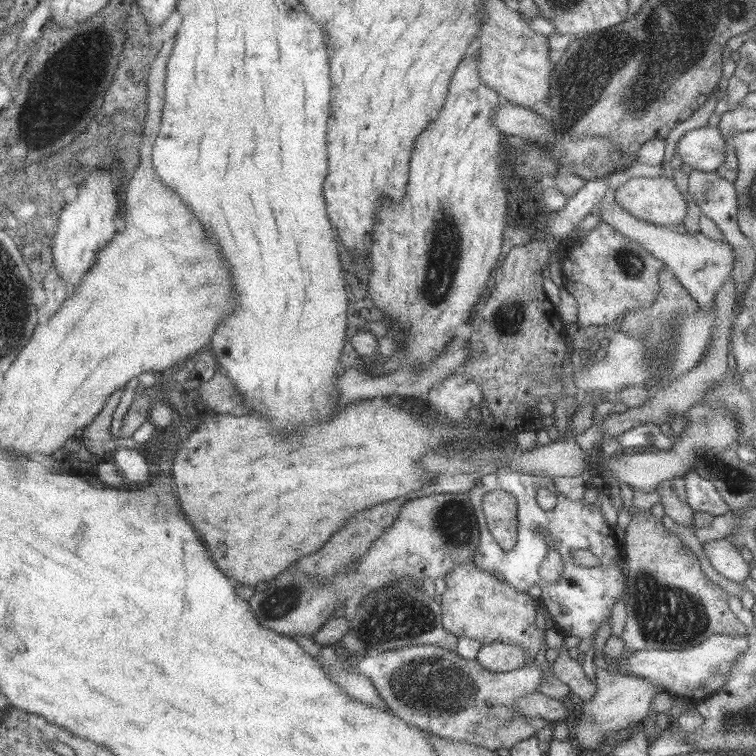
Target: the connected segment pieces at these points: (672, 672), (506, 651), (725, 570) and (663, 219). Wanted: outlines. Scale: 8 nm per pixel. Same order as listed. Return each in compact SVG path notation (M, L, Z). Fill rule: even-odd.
M713 634L697 646L679 650L636 650L628 651L622 664L608 663L606 670L614 666L622 670L623 674L634 674L647 679L652 684L660 684L667 694L674 694L676 699L688 699L691 702L708 699L710 695L721 689L728 679L732 662L741 656L746 649L746 638ZM712 670L717 670L717 675L711 675Z
M502 642L481 645L475 659L489 672L507 672L527 664L526 656L520 646Z
M726 539L710 540L700 545L713 569L727 580L742 584L749 576L752 562L740 547Z
M663 174L657 177L630 177L614 190L614 202L633 217L661 227L680 228L686 216L683 195L677 191L673 180Z

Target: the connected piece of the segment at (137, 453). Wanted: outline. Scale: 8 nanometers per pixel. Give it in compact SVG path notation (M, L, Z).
M140 447L119 448L111 460L120 470L124 487L143 487L149 484L153 478L155 467L151 463L147 463Z

